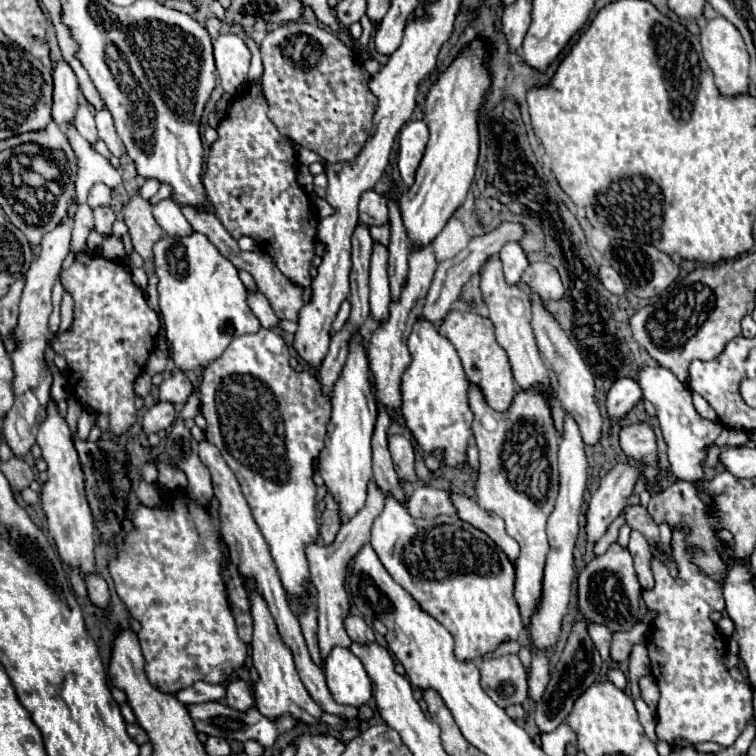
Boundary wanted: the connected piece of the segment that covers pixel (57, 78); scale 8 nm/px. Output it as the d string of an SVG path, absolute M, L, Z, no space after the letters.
M64 59L56 61L52 77L54 77L52 117L64 129L66 123L74 121L74 111L76 111L76 105L78 105L80 89L78 89L78 81L76 81L72 67Z

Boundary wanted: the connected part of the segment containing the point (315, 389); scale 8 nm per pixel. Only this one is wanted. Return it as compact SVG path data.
M260 327L256 333L236 337L220 355L220 359L212 361L204 369L204 379L200 385L200 411L208 421L206 441L214 443L220 449L226 465L232 469L232 473L236 473L252 515L270 545L270 553L282 585L292 595L292 603L296 605L298 599L304 595L304 585L310 581L304 547L318 537L316 485L312 481L312 475L314 461L324 447L332 403L330 397L324 397L320 381L310 371L292 369L288 359L288 345L272 329Z

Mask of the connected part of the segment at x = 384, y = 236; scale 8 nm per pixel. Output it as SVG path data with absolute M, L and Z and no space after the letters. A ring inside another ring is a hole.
M382 225L382 227L368 227L368 231L372 233L372 239L374 239L374 243L376 243L376 241L380 241L384 247L389 244L389 225Z

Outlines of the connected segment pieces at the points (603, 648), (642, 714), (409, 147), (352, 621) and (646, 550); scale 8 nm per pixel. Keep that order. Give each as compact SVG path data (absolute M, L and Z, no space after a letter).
M592 623L592 625L588 625L588 633L590 633L590 637L592 637L592 643L598 647L602 659L608 659L608 661L610 661L610 657L608 657L608 647L610 647L612 631L610 631L608 627L604 627L604 625Z
M638 699L636 701L636 711L638 711L638 717L640 717L640 723L642 723L642 727L644 727L644 731L646 731L646 737L652 741L652 743L658 743L658 737L656 737L656 733L654 733L654 725L656 725L656 713L642 701L642 699Z
M408 121L400 131L400 155L398 167L402 173L402 185L408 189L414 181L416 169L428 143L428 127L424 121Z
M348 615L348 619L344 621L346 625L346 631L350 635L350 639L354 643L362 643L362 645L368 645L374 641L374 631L366 625L366 621L362 617L356 617L356 615Z
M632 531L628 551L634 557L634 569L636 569L640 585L644 589L650 589L654 585L654 577L650 571L650 547L648 547L648 541L644 539L644 535L640 531Z

